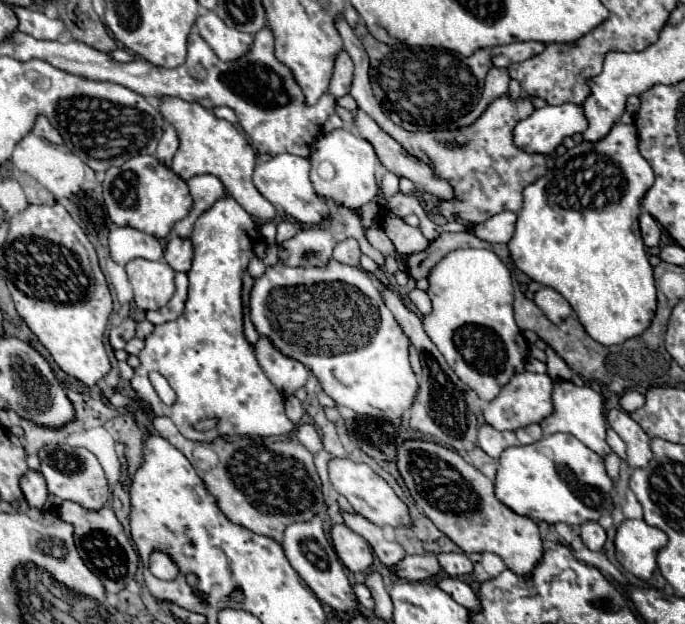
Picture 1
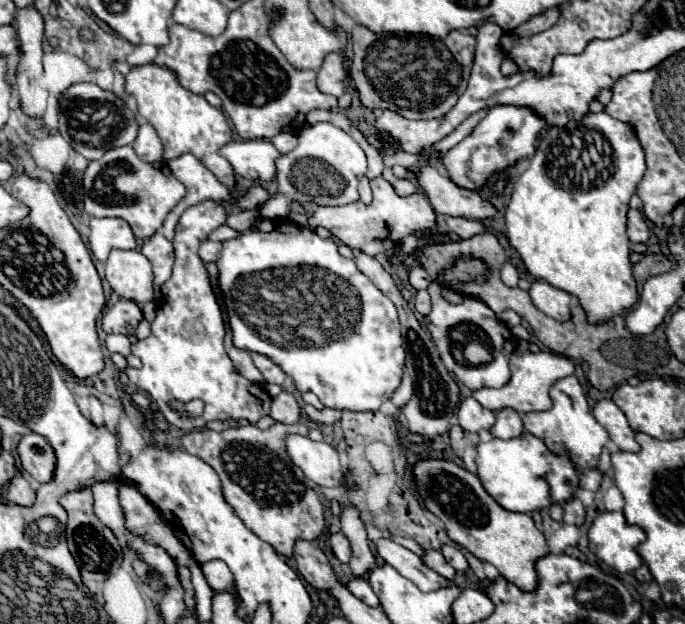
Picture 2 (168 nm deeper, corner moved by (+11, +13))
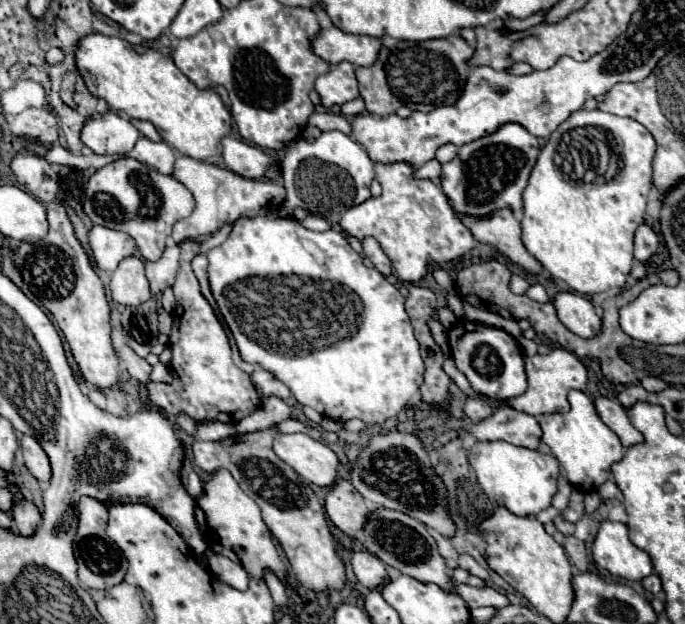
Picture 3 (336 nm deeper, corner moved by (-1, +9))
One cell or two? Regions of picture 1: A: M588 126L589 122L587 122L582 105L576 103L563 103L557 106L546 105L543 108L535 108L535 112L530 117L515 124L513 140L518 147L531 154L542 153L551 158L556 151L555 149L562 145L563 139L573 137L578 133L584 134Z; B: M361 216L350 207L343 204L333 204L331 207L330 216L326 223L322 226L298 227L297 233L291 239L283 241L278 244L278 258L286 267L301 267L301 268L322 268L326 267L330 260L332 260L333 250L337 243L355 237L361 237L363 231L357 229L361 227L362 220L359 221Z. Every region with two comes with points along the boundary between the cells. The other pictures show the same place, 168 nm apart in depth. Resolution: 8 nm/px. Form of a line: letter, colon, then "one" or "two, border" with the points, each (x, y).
A: one
B: one

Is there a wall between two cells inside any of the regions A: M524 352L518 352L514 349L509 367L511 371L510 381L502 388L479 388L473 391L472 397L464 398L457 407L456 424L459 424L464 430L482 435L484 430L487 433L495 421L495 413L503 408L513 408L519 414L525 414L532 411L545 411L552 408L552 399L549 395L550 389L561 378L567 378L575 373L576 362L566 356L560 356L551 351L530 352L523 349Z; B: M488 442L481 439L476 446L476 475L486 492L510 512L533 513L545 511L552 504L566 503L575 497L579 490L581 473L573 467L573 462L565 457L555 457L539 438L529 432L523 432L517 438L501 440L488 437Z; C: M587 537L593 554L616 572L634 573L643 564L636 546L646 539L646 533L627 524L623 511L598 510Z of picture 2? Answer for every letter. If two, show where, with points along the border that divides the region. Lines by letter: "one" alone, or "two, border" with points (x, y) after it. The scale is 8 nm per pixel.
A: two, border (472, 397), (483, 405), (494, 413)
B: one
C: one

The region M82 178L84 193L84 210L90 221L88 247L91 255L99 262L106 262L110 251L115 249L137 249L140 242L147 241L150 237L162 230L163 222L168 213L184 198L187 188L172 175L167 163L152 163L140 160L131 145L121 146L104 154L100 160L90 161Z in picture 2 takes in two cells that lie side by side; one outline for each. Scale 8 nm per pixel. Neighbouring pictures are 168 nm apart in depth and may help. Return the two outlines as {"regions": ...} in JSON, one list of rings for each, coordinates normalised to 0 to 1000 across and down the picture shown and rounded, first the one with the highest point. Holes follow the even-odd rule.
{"regions":[[[[191,232],[161,240],[146,256],[131,258],[124,274],[118,298],[126,345],[182,353],[201,389],[215,386],[226,372],[236,369],[245,341],[273,309],[272,298],[251,280],[242,260],[210,260]]],[[[130,348],[130,354],[128,399],[145,420],[153,421],[164,401],[201,397],[200,381],[196,380],[190,361],[182,353],[165,348]]]]}

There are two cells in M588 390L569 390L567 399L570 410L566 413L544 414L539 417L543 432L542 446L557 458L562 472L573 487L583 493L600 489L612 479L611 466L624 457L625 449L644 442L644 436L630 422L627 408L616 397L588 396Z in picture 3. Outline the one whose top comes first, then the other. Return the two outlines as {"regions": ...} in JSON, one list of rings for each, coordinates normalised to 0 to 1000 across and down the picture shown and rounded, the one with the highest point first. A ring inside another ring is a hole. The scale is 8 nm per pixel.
{"regions":[[[[831,625],[828,639],[832,657],[826,662],[794,663],[787,668],[793,692],[791,715],[800,712],[800,724],[813,734],[820,756],[836,780],[851,790],[876,784],[882,772],[893,768],[892,747],[911,732],[912,718],[905,702],[893,688],[879,676],[867,647],[866,635],[858,635],[858,625]]],[[[870,635],[867,647],[879,676],[902,697],[912,720],[940,708],[940,699],[920,676],[915,654],[911,654],[899,636]]]]}

